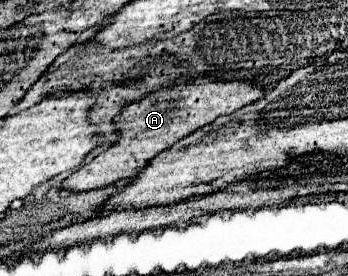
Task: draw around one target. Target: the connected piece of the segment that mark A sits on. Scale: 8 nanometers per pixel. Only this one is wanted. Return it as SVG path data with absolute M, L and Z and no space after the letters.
M236 80L188 82L188 84L178 84L178 86L148 94L140 102L128 104L124 112L118 116L118 126L122 126L122 132L118 132L120 140L112 148L96 156L88 166L72 174L62 188L72 192L86 192L86 190L116 184L120 180L134 178L150 160L154 160L160 152L170 150L184 136L192 134L194 130L206 124L212 124L218 116L232 114L238 108L260 100L262 96L264 96L264 88L260 84L236 82Z

